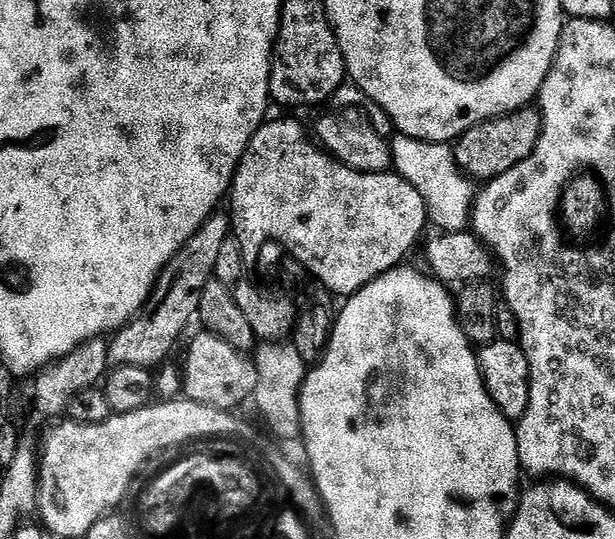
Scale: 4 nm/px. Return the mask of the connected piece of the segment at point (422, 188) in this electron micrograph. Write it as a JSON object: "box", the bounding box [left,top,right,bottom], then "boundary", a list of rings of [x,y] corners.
{"box":[390,134,474,232],"boundary":[[[396,134],[393,137],[390,140],[392,168],[396,175],[410,182],[410,186],[414,186],[418,194],[422,194],[431,227],[440,232],[465,231],[472,215],[474,184],[457,167],[453,149],[448,144],[431,144],[409,136]]]}

